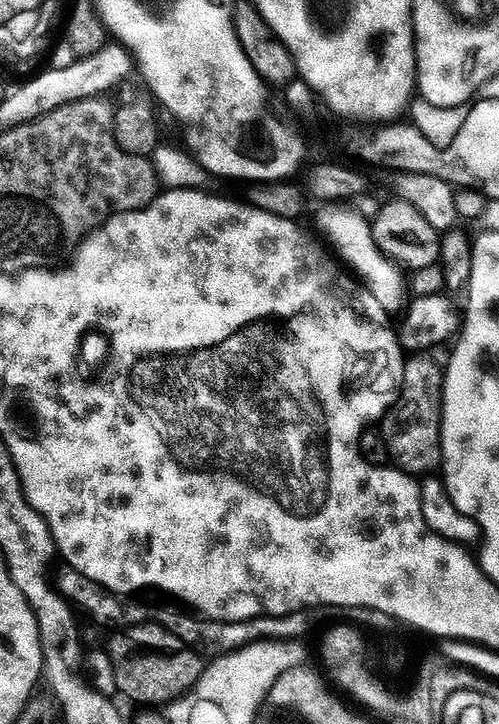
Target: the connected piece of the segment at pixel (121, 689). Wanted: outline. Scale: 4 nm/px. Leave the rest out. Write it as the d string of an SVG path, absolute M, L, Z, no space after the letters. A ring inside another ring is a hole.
M112 634L106 645L110 662L114 666L114 682L119 695L129 696L144 704L140 706L160 706L179 700L187 694L204 673L205 657L199 651L187 646L177 647L177 652L143 652L128 636Z

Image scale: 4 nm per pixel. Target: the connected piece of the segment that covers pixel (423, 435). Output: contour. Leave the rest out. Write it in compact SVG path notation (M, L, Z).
M412 354L404 361L400 395L382 417L391 463L409 474L432 474L440 462L440 407L444 405L444 368L432 354Z

